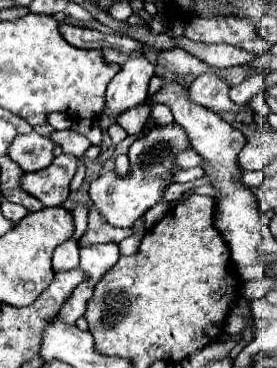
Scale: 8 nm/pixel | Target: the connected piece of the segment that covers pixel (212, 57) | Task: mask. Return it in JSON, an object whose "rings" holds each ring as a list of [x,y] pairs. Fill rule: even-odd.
{"rings":[[[181,35],[180,40],[175,38],[177,43],[196,58],[219,68],[230,68],[230,66],[240,66],[256,60],[256,56],[248,56],[248,52],[240,52],[238,48],[226,46],[226,44],[204,44],[194,42]]]}

